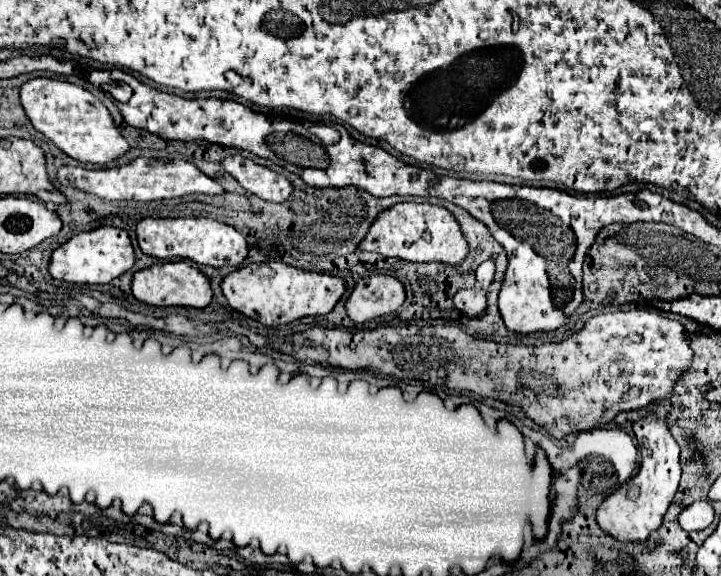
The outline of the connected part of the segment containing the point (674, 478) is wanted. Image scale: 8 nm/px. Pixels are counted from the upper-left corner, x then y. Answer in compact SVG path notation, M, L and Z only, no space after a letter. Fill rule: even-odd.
M645 417L633 425L633 431L645 449L641 449L641 467L633 479L621 485L613 495L609 495L597 509L599 527L621 543L645 543L653 531L663 523L667 507L679 487L681 467L679 467L679 445L667 431L667 425L659 417Z

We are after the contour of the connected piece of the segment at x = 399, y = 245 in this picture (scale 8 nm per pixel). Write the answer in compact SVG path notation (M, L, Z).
M397 203L391 209L385 209L371 225L367 237L359 245L361 251L375 251L385 257L399 257L413 263L445 263L445 265L461 265L467 257L467 239L457 223L457 219L439 205L429 203Z

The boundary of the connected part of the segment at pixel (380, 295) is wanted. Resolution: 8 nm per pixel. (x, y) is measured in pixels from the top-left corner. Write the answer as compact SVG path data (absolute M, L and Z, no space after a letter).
M371 275L357 281L347 299L347 315L355 323L365 323L389 315L405 301L405 287L391 275Z

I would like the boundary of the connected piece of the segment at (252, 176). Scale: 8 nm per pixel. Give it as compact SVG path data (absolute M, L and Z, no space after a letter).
M243 155L227 157L223 161L223 167L227 173L231 173L241 183L241 187L245 187L249 193L253 193L265 201L283 203L289 199L289 195L293 191L291 183L283 175L279 175L263 165L257 165Z

